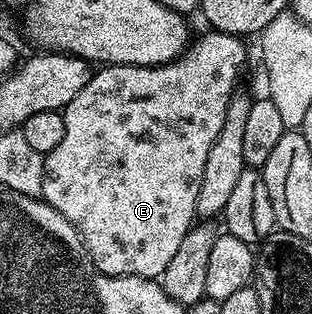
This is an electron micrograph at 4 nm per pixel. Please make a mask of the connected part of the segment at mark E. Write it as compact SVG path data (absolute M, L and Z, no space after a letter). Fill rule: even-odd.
M208 29L206 33L201 35L196 42L194 39L179 57L165 63L163 66L107 66L106 68L96 69L91 75L89 84L85 84L85 88L81 88L81 92L77 92L77 96L73 96L73 100L69 100L69 104L61 112L65 120L65 137L61 140L61 144L57 144L57 148L53 148L53 152L49 152L44 157L44 184L41 198L42 201L50 204L57 212L61 212L61 216L65 216L65 220L69 220L69 224L73 224L73 228L77 228L81 239L81 246L85 251L86 257L91 265L95 269L100 270L102 274L112 274L114 278L117 276L137 276L138 278L158 279L165 272L165 268L169 268L169 260L173 260L173 255L177 252L179 245L181 245L181 240L185 240L185 236L196 221L197 188L201 188L201 176L205 176L205 160L209 157L209 148L213 148L213 140L217 140L218 134L221 133L221 124L225 124L225 114L229 112L231 97L237 93L238 86L235 85L239 82L239 73L242 72L243 65L247 62L247 46L243 43L246 41L240 35L226 34L220 30L212 29Z

